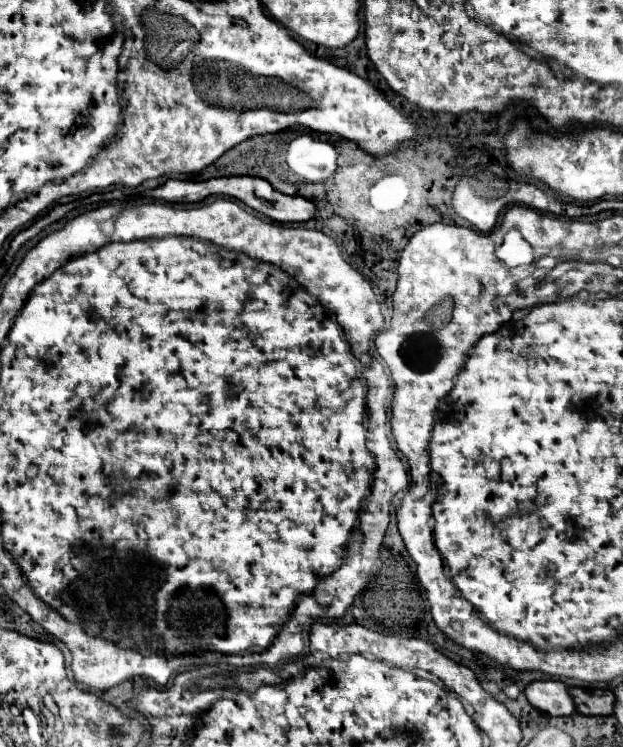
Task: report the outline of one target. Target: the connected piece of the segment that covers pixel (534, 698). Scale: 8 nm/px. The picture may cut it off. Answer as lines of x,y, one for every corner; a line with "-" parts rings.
535,680
525,688
525,696
547,716
569,716
575,712
573,698
561,680

